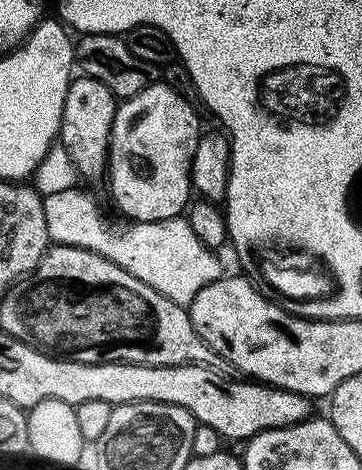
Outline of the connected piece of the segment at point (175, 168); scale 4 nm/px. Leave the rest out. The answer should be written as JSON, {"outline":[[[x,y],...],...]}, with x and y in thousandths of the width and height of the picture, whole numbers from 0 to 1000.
{"outline":[[[450,172],[417,177],[392,198],[340,213],[323,226],[315,266],[298,311],[298,362],[293,391],[320,440],[345,457],[348,468],[378,474],[459,470],[511,455],[522,438],[530,402],[530,336],[558,285],[552,253],[541,236]]]}

